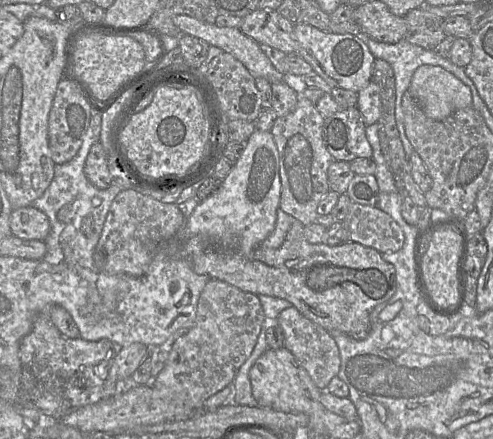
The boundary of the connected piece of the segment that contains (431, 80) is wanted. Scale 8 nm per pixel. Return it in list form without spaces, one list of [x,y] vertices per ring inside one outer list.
[[[440,66],[418,67],[411,78],[408,92],[424,114],[436,121],[472,106],[470,89]]]

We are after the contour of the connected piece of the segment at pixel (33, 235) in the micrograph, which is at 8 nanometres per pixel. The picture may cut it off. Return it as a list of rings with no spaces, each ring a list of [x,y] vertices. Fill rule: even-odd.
[[[23,207],[12,211],[10,216],[12,236],[21,240],[44,241],[50,232],[48,217],[33,207]]]

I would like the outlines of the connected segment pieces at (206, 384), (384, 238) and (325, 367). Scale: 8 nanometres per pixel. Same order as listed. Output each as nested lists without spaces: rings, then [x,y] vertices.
[[[221,280],[208,281],[198,301],[194,325],[174,341],[165,367],[151,381],[160,396],[175,407],[175,420],[185,420],[202,412],[206,399],[233,383],[237,371],[253,351],[264,322],[265,314],[257,295],[243,292]]]
[[[352,202],[342,222],[350,241],[373,248],[379,253],[398,251],[405,241],[398,223],[377,206]]]
[[[293,305],[281,311],[277,323],[283,331],[284,347],[296,357],[315,385],[321,390],[327,390],[330,381],[338,376],[341,367],[340,352],[333,336],[306,318]]]

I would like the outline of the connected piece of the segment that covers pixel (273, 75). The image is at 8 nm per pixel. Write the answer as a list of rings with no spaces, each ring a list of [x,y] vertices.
[[[176,15],[173,23],[183,34],[188,34],[216,46],[239,60],[256,78],[265,78],[271,84],[286,79],[263,53],[259,43],[238,28],[218,27],[187,15]]]

